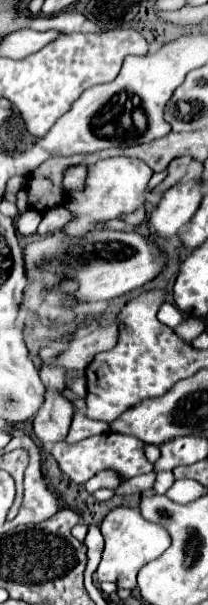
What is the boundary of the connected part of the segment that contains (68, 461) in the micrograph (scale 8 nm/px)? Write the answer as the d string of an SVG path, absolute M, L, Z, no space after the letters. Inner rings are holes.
M105 433L105 435L95 435L95 437L89 437L85 441L79 441L75 445L57 443L55 451L51 451L51 453L55 455L61 471L69 479L73 479L75 483L83 485L87 479L91 479L95 473L99 473L103 469L115 469L125 479L152 472L154 465L145 457L143 447L145 447L145 443L141 443L141 439L137 439L137 437L127 437L127 435L117 437L117 433ZM89 469L97 469L97 471L89 473Z

